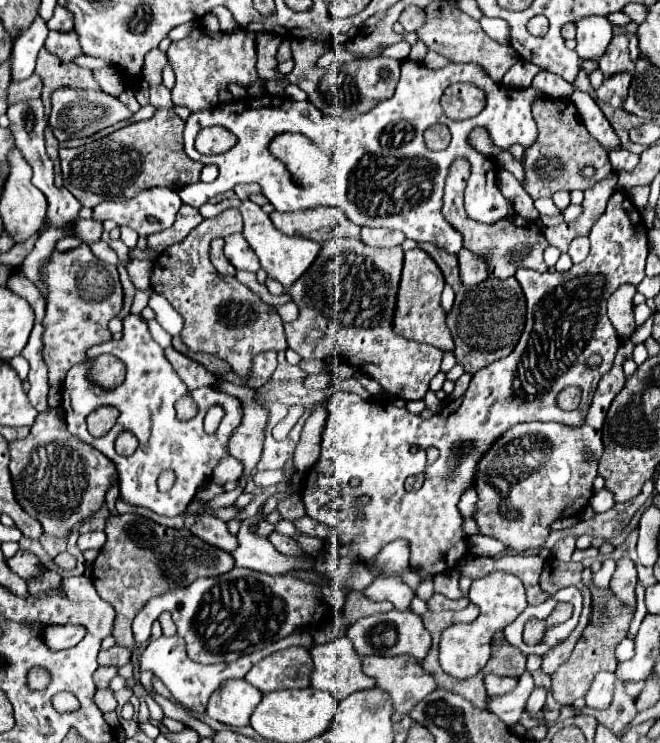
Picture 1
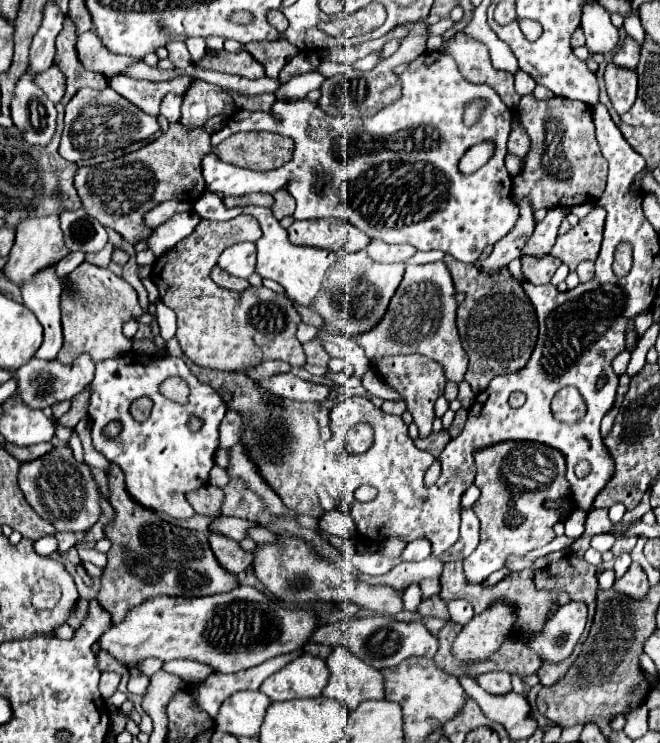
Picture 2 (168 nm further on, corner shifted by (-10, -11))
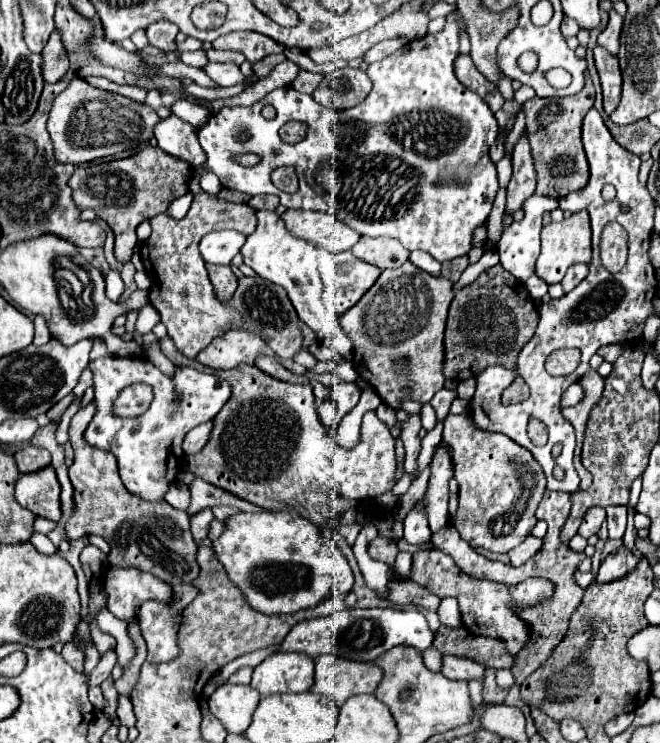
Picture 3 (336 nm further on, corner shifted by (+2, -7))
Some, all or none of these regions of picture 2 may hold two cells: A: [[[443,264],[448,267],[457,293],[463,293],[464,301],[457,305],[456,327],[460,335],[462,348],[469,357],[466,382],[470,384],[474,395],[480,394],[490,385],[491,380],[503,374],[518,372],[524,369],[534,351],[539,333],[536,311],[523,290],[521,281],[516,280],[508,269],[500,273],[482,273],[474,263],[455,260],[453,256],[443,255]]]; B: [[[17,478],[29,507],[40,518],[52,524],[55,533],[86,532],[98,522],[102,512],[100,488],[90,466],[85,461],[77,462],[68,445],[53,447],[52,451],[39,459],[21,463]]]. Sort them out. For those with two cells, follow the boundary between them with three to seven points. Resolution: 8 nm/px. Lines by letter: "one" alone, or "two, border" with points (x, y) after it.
A: one
B: one

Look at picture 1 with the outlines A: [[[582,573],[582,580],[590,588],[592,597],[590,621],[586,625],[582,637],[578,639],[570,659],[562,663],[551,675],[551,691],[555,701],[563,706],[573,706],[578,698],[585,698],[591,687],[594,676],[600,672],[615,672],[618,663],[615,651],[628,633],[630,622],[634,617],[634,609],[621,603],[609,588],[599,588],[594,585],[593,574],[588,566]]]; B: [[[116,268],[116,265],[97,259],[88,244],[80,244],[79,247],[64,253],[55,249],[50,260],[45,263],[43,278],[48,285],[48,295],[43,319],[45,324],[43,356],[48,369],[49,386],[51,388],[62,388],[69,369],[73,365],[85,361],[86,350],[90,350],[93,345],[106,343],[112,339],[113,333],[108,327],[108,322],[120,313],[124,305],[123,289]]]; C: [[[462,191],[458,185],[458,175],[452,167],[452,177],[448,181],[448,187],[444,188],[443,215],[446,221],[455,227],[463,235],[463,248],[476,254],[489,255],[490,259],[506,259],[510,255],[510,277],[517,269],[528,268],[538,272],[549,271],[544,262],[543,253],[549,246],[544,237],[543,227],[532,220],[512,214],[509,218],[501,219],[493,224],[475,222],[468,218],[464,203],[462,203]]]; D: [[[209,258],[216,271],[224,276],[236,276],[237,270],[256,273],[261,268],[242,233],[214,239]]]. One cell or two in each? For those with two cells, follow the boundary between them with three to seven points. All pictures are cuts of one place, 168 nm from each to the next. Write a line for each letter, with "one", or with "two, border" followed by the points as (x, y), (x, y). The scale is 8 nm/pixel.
A: one
B: one
C: one
D: two, border (223, 238), (223, 255), (236, 270)

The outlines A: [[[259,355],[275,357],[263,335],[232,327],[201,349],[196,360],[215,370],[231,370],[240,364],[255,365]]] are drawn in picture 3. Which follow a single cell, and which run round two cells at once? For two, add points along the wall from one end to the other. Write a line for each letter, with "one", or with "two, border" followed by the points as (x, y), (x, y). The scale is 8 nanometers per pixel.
A: one

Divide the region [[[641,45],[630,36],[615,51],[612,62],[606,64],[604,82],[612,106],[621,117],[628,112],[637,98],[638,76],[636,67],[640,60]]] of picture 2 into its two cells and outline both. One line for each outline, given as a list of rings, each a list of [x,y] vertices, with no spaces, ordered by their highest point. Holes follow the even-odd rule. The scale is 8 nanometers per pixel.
[[[630,36],[622,44],[620,49],[615,51],[612,63],[620,68],[629,68],[636,70],[640,60],[641,45],[638,45]]]
[[[612,62],[605,68],[606,92],[615,112],[621,117],[632,108],[637,98],[638,76],[633,69],[620,68]]]

